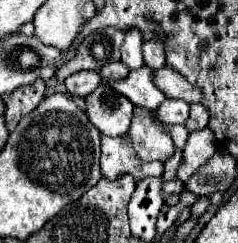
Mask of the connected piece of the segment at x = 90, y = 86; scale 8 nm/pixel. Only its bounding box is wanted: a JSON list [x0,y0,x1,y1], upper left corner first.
[65,71,101,97]

